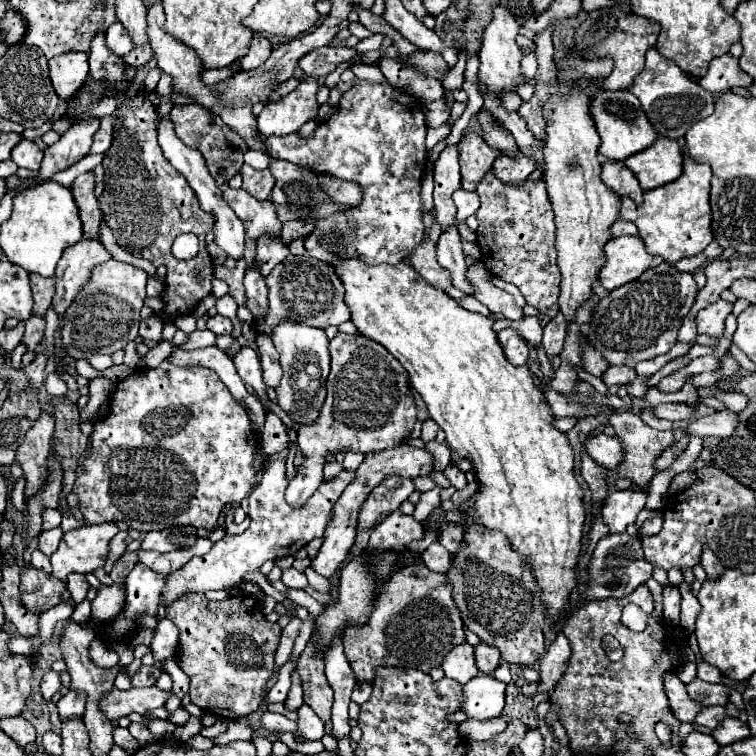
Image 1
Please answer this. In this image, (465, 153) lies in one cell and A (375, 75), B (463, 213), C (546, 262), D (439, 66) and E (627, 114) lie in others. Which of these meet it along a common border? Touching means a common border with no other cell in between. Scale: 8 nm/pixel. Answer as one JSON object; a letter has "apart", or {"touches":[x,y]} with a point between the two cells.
{"A":"apart","B":{"touches":[467,189]},"C":{"touches":[481,179]},"D":"apart","E":"apart"}

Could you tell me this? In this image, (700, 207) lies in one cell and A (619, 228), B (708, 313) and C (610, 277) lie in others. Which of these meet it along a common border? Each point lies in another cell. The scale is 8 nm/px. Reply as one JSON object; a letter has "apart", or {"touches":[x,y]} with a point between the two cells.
{"A":{"touches":[632,223]},"B":"apart","C":{"touches":[645,245]}}

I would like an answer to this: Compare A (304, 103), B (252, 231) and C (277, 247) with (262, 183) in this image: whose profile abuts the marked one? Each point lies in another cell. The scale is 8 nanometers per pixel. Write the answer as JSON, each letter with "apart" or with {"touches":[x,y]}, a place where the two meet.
{"A":"apart","B":{"touches":[253,195]},"C":"apart"}

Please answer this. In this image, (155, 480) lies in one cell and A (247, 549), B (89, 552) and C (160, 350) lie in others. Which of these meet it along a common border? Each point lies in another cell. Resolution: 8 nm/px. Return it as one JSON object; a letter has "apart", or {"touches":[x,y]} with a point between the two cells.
{"A":{"touches":[254,486]},"B":{"touches":[101,522]},"C":{"touches":[155,367]}}

